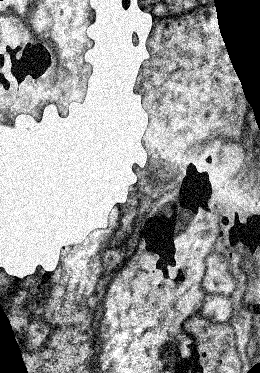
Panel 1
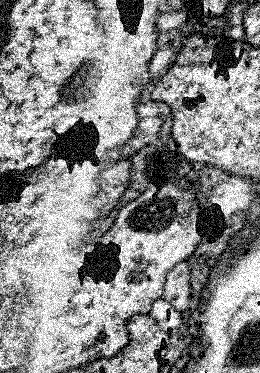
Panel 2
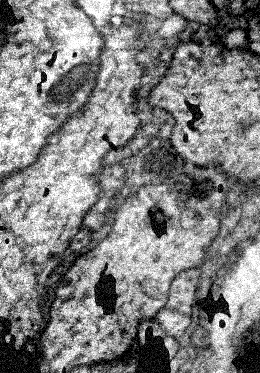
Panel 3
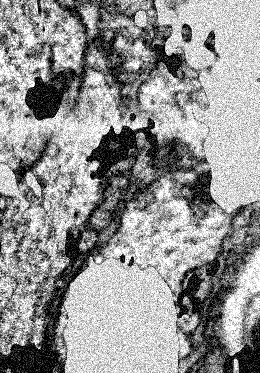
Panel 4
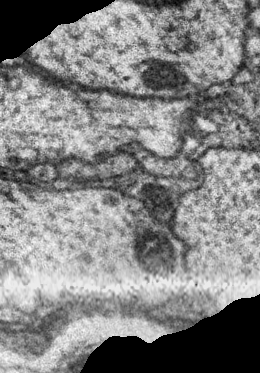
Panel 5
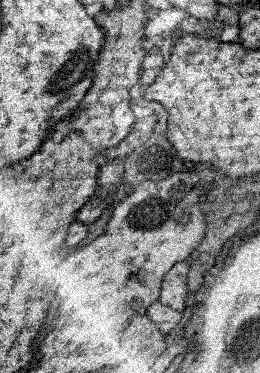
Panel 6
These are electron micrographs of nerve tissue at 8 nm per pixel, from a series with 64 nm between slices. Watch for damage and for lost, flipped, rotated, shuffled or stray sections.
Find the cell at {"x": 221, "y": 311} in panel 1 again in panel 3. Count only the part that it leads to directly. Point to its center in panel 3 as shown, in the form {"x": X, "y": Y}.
{"x": 170, "y": 320}

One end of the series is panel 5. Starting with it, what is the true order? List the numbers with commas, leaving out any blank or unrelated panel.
5, 4, 3, 6, 2, 1

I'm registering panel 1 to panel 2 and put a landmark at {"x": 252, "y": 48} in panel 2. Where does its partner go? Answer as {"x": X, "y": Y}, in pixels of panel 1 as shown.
{"x": 182, "y": 17}

